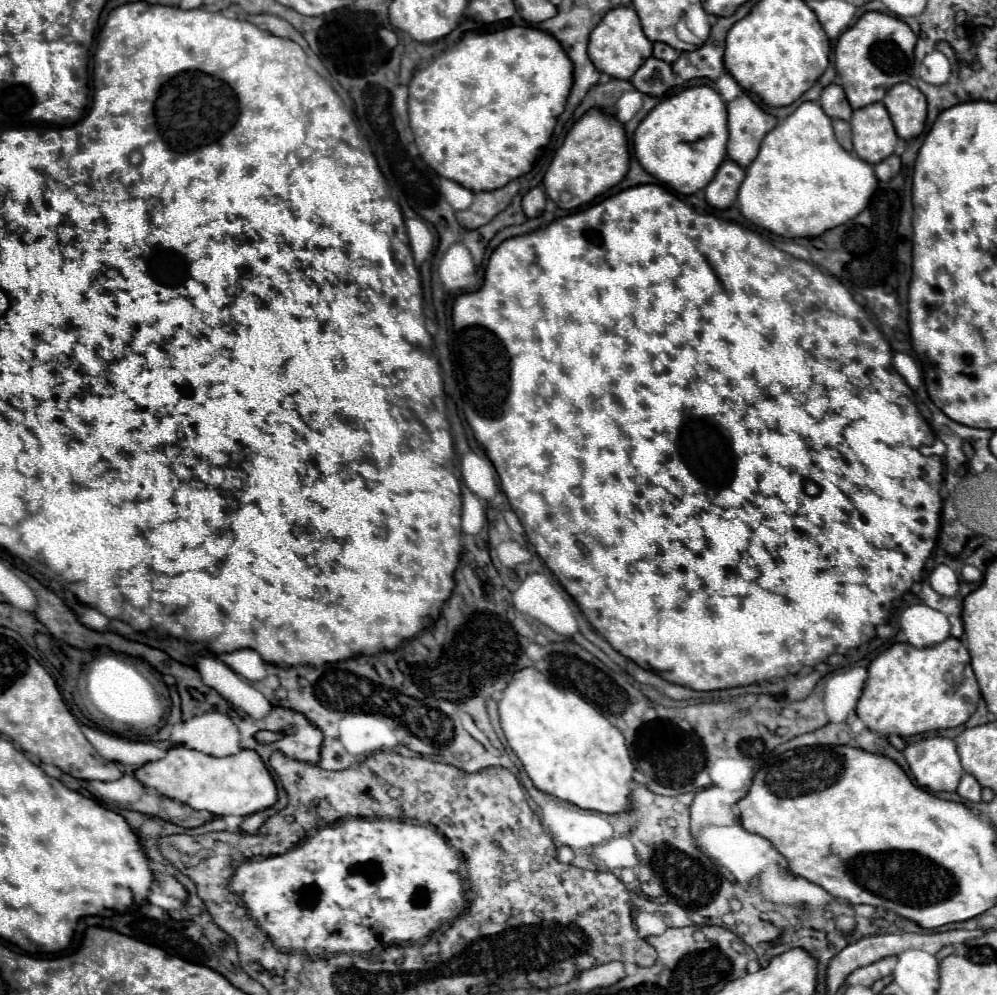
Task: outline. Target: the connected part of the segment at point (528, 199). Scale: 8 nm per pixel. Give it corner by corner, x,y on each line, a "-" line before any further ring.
536,186
532,188
524,198
522,198
522,208
524,208
524,214
528,218
536,218
544,212
544,206
546,206
546,192
542,186

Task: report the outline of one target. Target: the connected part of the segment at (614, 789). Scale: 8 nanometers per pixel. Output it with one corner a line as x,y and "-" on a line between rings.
528,666
506,674
506,686
498,698
498,714
508,746
520,758
536,788
584,810
616,814
630,808
634,766
624,738
578,694
558,688
540,670

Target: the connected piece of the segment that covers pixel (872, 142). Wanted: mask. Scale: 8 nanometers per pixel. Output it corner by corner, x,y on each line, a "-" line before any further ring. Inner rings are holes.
882,102
854,110
850,126
854,152
862,160
868,160
868,164
878,164
894,154
898,134
892,126
890,114
886,116
886,108

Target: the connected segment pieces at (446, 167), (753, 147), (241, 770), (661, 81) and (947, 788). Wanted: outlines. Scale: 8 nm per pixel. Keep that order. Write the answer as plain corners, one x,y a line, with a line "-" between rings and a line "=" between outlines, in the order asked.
506,26
490,32
464,32
454,48
442,52
426,68
418,68
408,84
410,128
422,160
440,176
472,192
496,190
528,174
536,152
550,142
556,116
564,112
574,82
572,72
574,64
562,44
540,28
=
750,94
734,98
728,106
728,158
740,166
748,166
756,156
762,138
778,124
778,118
768,114
=
176,746
170,748
162,760
148,762
138,768
134,776
146,788
154,788
162,796
188,804
194,810
208,810
214,816
250,816
270,808
278,798
276,784
262,758
254,750
240,750
234,756
216,758
198,750
=
650,56
630,78
636,90
650,94
650,96
662,96
674,86
674,72
672,66
664,60
658,60
=
930,736
930,738
922,738
922,742
912,742
904,748
904,756
910,764
910,770
916,778
916,782
930,790
930,792
954,792
958,788
960,776
964,774
962,764
960,764
960,756
956,752
956,742
952,738
944,738
944,736

